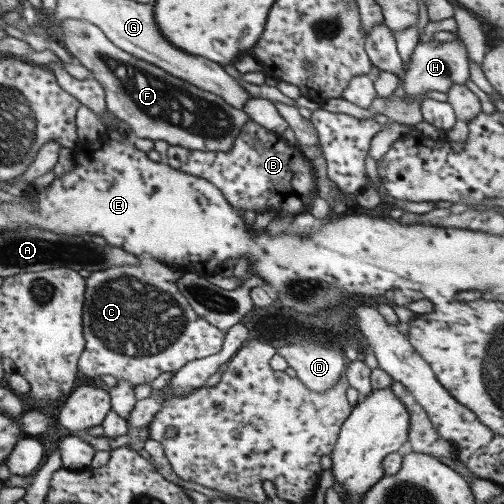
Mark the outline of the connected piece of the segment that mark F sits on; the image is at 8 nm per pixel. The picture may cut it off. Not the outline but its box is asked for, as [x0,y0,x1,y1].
[56,19,250,152]

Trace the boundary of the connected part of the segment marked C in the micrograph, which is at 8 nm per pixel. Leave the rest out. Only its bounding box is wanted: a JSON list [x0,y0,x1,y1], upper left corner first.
[77,256,225,386]

